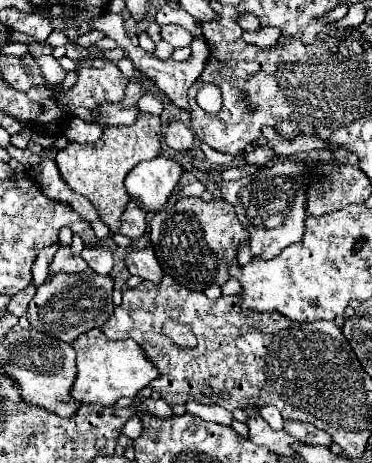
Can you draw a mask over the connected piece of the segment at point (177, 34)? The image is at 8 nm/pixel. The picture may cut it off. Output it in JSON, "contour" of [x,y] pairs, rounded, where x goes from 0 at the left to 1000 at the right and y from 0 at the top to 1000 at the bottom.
{"contour":[[[449,52],[433,60],[433,82],[444,91],[454,91],[465,104],[487,104],[487,99],[513,99],[519,91],[519,73],[503,69],[497,60],[487,56],[470,56],[470,52]]]}

